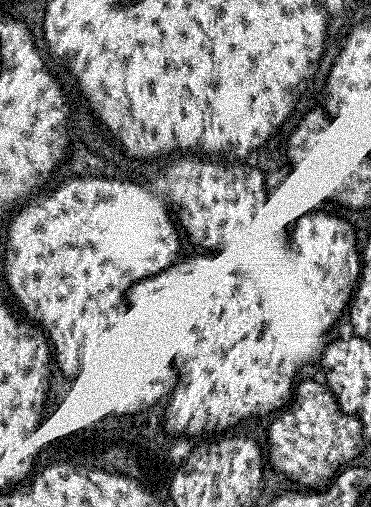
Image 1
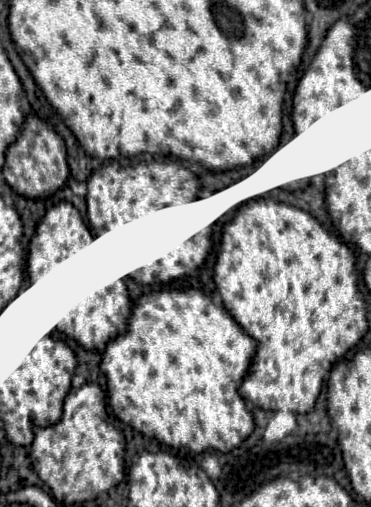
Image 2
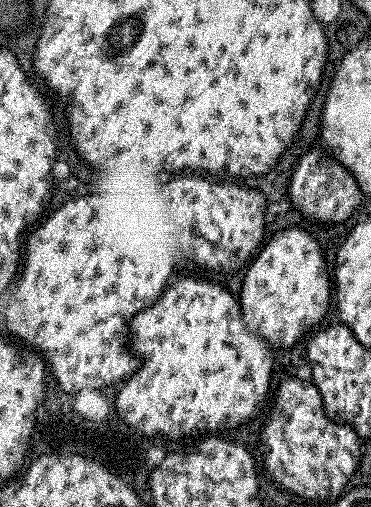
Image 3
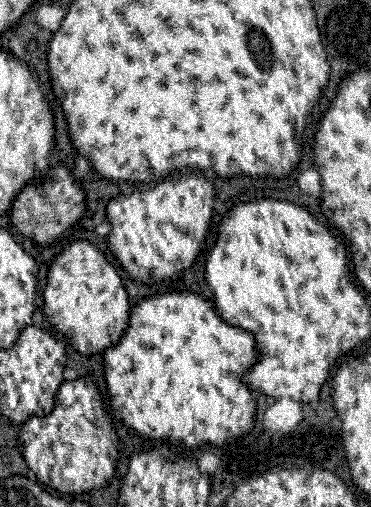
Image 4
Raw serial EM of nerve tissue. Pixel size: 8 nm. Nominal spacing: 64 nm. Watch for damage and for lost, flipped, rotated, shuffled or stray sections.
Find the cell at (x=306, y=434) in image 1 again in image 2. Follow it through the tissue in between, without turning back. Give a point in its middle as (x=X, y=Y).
(x=81, y=456)

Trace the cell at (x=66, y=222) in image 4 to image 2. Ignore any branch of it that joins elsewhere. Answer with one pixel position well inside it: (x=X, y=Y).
(x=42, y=163)

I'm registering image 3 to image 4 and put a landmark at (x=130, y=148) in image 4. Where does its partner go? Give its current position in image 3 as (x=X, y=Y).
(x=241, y=147)

